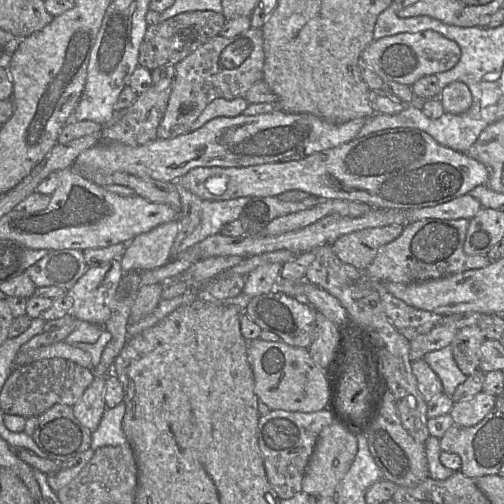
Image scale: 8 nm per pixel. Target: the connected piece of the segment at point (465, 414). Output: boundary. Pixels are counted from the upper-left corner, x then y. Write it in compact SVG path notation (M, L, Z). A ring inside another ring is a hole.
M481 391L469 399L454 403L449 414L454 424L471 427L495 409L495 402L496 396Z

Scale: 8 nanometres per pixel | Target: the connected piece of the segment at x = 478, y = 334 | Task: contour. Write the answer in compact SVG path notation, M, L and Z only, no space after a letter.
M478 325L459 329L450 346L457 366L466 376L478 369L479 349L486 340Z

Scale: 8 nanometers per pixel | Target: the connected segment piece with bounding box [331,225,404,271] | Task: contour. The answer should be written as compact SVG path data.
M404 225L367 228L339 237L331 246L337 257L360 271L372 263L379 248L398 238Z

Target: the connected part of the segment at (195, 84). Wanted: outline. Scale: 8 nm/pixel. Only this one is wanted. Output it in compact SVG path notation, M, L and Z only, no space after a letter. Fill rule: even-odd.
M251 27L231 38L217 35L197 48L190 55L175 64L175 75L172 79L172 91L157 129L157 138L169 139L190 132L192 124L197 120L206 106L214 99L233 100L245 96L251 86L263 79L264 50L262 28Z

